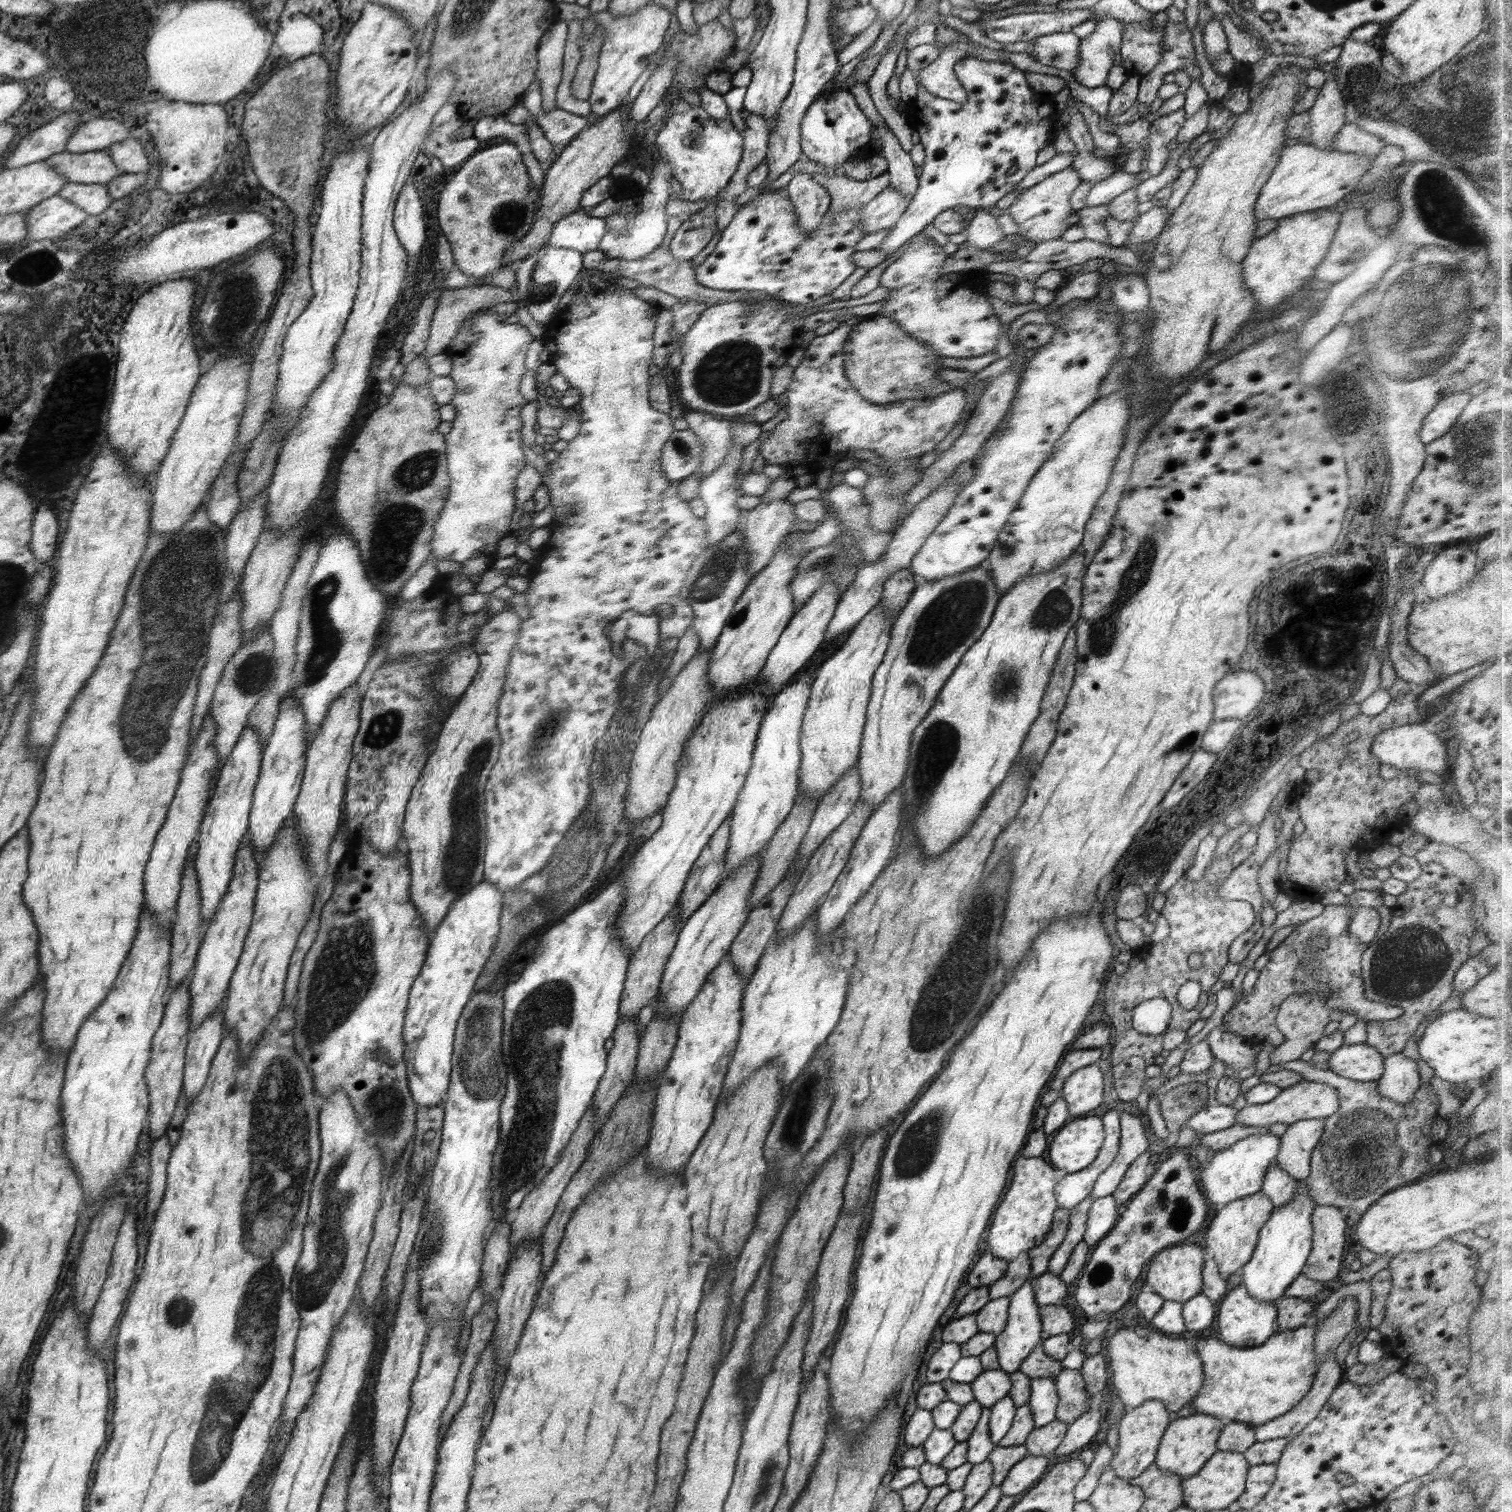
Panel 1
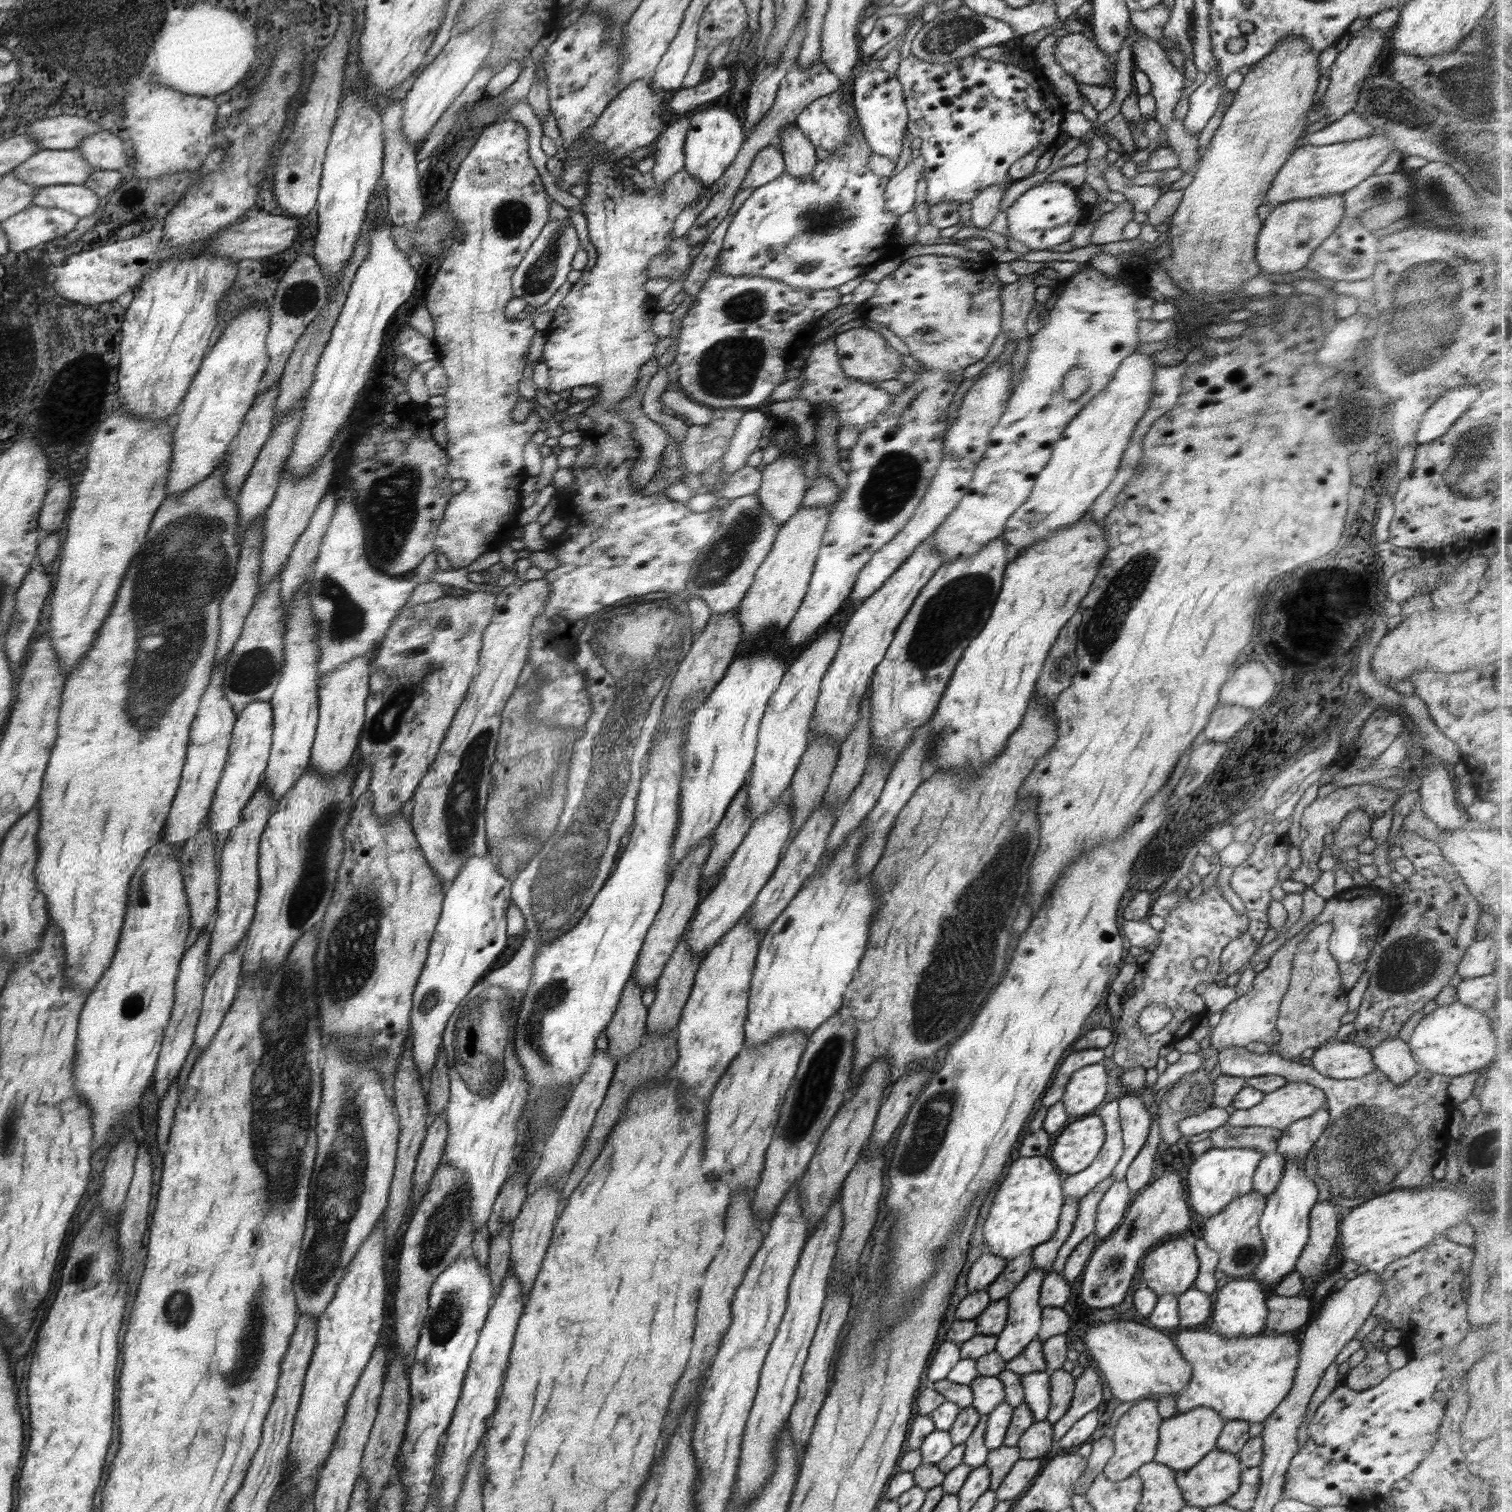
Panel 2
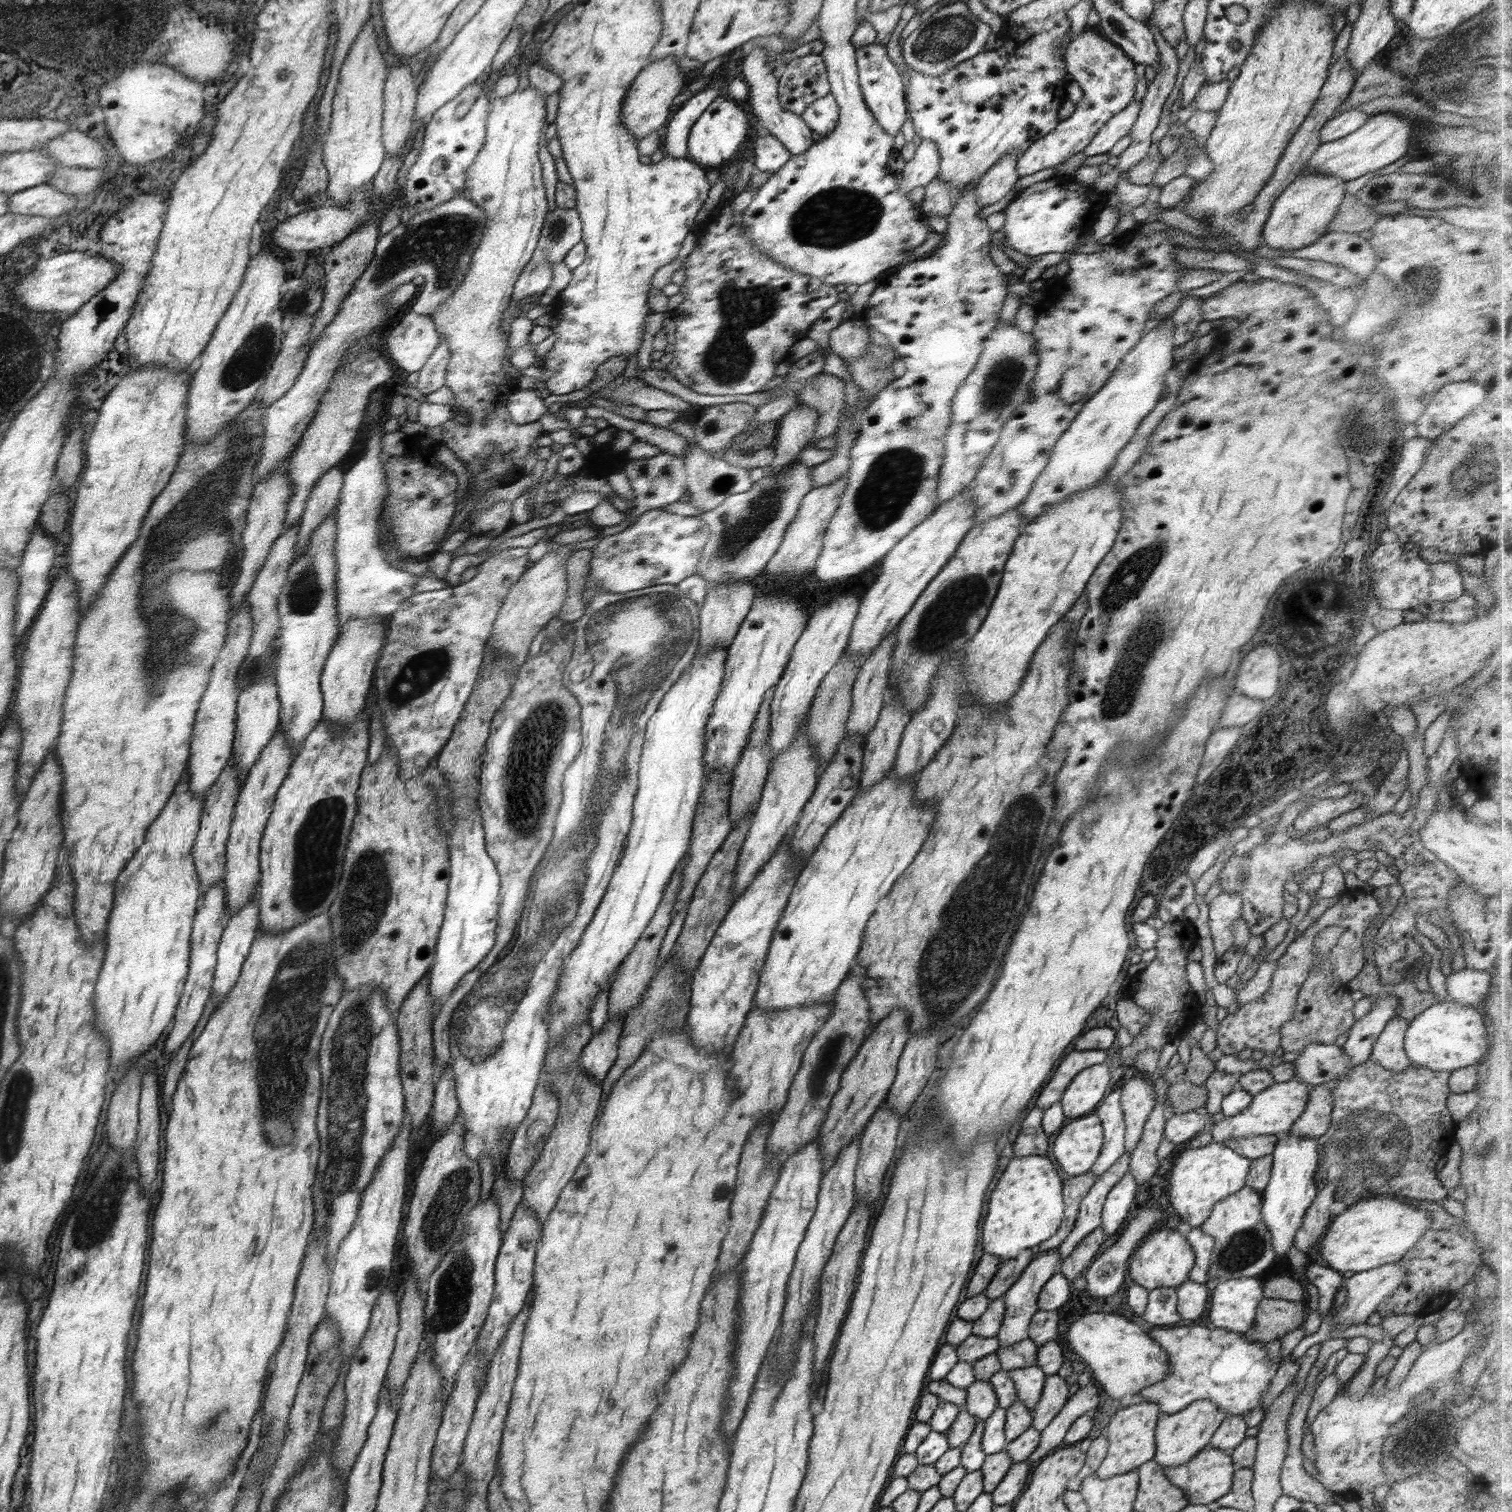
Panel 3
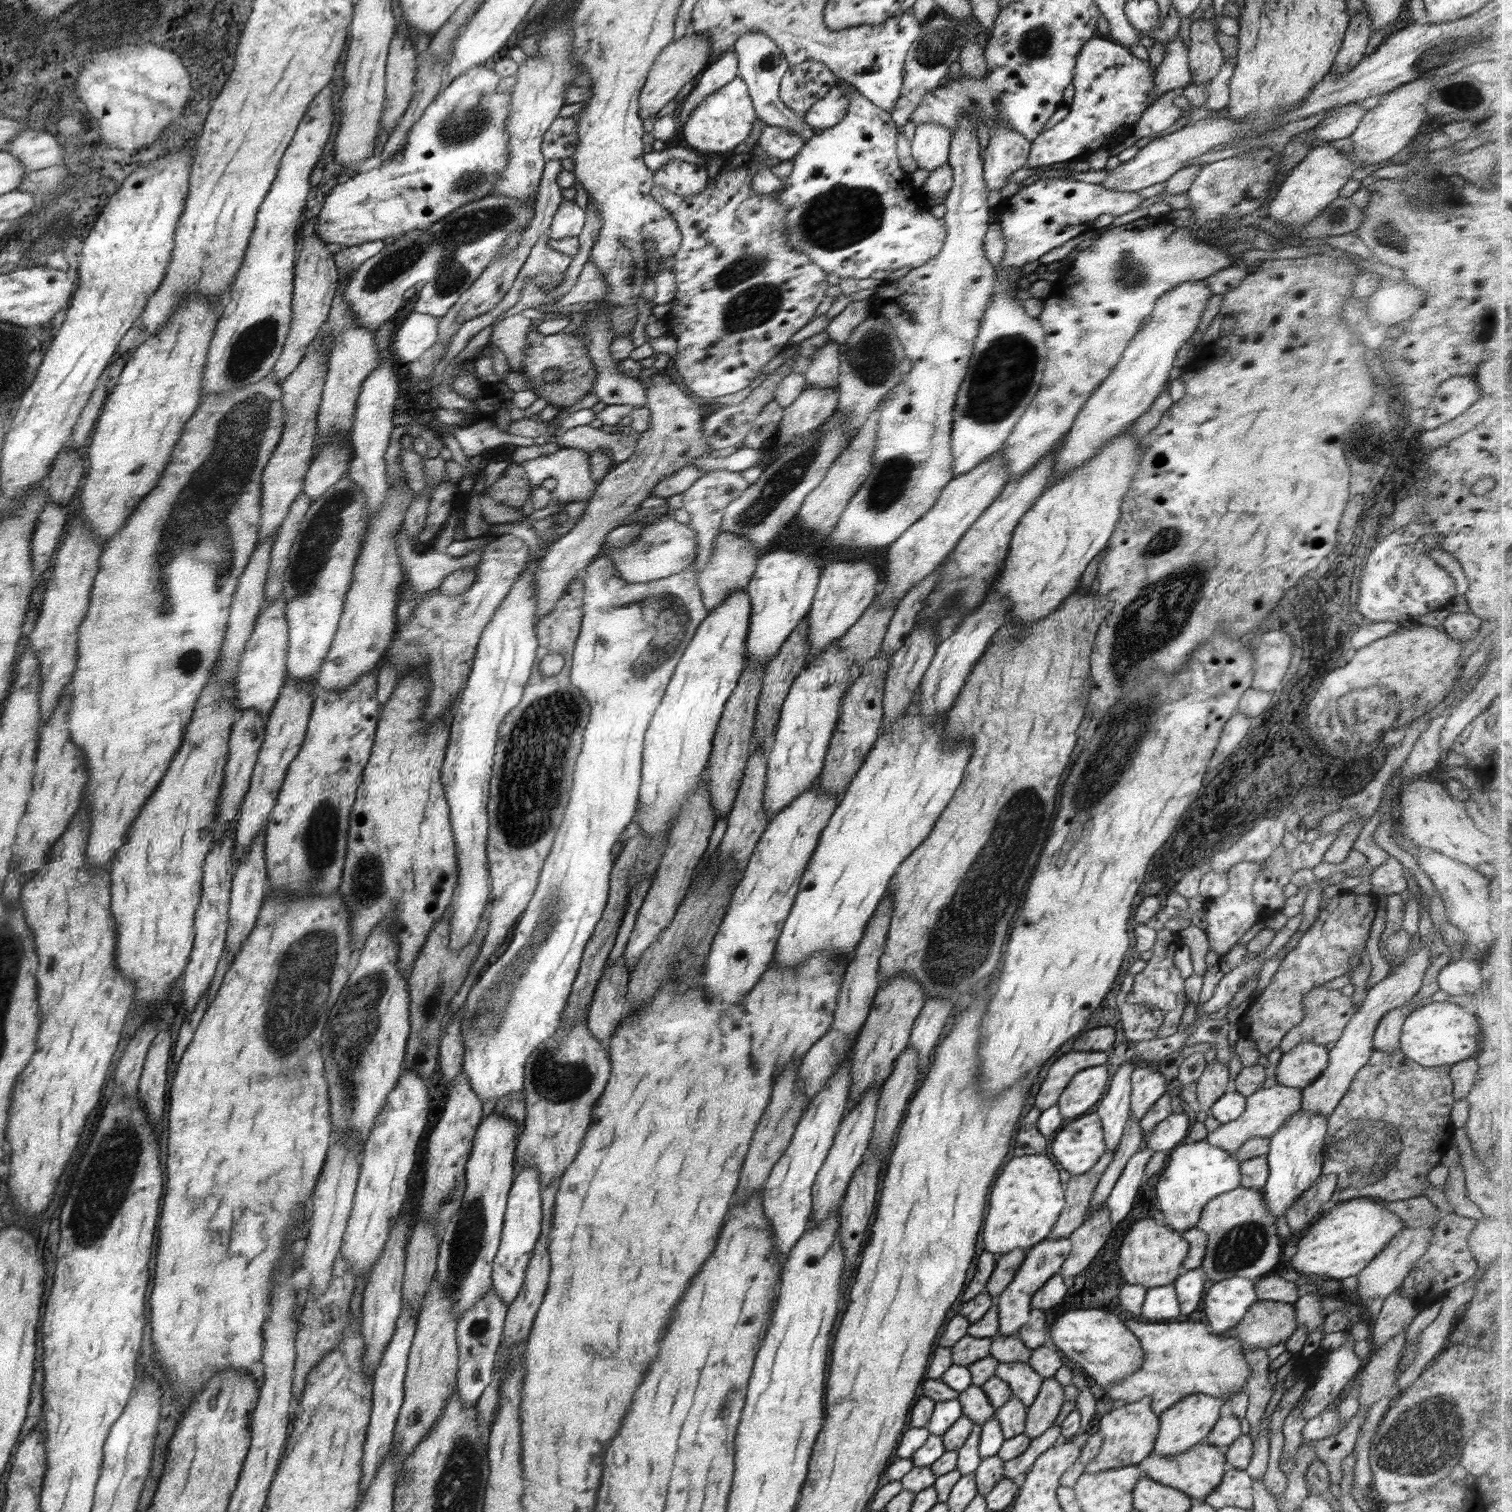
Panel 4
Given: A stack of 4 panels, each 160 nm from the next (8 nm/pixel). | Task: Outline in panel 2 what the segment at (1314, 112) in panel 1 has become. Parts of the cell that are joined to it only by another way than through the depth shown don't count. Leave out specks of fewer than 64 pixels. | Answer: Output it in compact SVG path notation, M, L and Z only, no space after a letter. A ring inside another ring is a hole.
M1367 25L1349 40L1345 50L1338 53L1329 70L1330 85L1328 85L1326 93L1321 98L1322 103L1319 107L1328 123L1334 122L1341 116L1354 111L1361 88L1365 84L1366 77L1369 76L1378 54L1382 52L1384 42L1386 42L1386 31L1368 27Z

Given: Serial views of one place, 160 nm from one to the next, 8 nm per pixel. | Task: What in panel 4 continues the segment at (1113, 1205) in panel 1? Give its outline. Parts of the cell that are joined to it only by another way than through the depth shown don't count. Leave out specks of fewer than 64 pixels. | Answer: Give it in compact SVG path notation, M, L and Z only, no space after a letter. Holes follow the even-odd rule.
M1148 1148L1136 1152L1130 1158L1124 1172L1120 1174L1114 1189L1108 1195L1106 1208L1110 1212L1110 1220L1114 1226L1124 1220L1126 1214L1132 1210L1132 1204L1134 1204L1136 1194L1138 1194L1142 1184L1146 1165L1153 1155L1154 1151Z

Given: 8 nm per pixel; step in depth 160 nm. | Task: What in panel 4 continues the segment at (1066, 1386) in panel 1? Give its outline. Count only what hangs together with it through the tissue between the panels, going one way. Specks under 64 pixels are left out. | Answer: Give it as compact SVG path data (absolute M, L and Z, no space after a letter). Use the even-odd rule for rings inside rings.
M1054 1377L1043 1380L1038 1396L1027 1407L1024 1434L1031 1439L1054 1426L1056 1416L1064 1404L1064 1389Z

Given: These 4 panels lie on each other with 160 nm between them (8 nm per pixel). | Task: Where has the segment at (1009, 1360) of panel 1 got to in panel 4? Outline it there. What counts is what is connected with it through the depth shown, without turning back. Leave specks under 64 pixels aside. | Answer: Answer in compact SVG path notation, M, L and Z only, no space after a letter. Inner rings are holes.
M1069 1238L1044 1239L1042 1242L1035 1244L1030 1249L1025 1250L1025 1257L1020 1268L1015 1272L1014 1280L1010 1285L1000 1293L996 1298L996 1306L998 1307L999 1318L999 1334L1016 1336L1018 1329L1029 1321L1032 1295L1052 1276L1055 1276L1070 1254L1073 1244Z

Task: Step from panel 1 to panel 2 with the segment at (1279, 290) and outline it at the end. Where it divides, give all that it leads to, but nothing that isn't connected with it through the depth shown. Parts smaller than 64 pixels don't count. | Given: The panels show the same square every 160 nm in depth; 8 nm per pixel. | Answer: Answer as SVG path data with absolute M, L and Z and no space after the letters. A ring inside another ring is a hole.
M1340 194L1277 204L1264 220L1257 236L1256 259L1261 270L1286 274L1305 268L1312 251L1341 224L1344 212L1344 198Z

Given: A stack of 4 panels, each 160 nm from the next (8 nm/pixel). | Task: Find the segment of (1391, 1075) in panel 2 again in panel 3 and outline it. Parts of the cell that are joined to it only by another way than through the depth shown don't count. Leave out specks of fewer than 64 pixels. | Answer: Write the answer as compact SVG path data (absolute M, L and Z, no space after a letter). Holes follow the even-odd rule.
M1400 1016L1392 1017L1374 1043L1371 1058L1375 1063L1391 1071L1403 1071L1409 1066L1405 1051L1405 1034L1409 1022Z

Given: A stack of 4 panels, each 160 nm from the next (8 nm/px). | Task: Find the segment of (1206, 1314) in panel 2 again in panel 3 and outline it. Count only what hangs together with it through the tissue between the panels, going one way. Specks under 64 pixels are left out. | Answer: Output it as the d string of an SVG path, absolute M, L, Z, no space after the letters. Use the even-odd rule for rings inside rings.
M1255 1277L1221 1280L1212 1290L1208 1320L1211 1328L1219 1328L1230 1332L1244 1333L1253 1327L1257 1306L1264 1298L1263 1285ZM1188 1280L1175 1289L1177 1293L1177 1311L1184 1320L1196 1320L1208 1304L1208 1288L1204 1284Z

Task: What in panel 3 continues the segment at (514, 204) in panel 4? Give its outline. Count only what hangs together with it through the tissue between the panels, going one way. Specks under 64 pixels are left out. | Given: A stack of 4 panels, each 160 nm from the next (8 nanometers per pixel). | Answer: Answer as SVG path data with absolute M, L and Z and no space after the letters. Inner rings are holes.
M464 195L453 200L416 213L404 224L384 234L377 244L373 262L366 267L361 278L353 284L348 299L341 304L341 311L329 326L325 335L311 346L302 372L284 396L278 397L265 408L263 424L265 435L261 455L257 464L257 478L271 477L282 463L289 462L292 452L301 436L313 422L321 399L333 382L349 348L358 339L370 336L378 327L386 324L388 312L383 310L383 296L399 284L409 283L417 277L423 278L423 290L412 309L419 315L432 314L444 304L461 286L462 279L470 270L473 254L488 229L488 217L484 208L474 204Z

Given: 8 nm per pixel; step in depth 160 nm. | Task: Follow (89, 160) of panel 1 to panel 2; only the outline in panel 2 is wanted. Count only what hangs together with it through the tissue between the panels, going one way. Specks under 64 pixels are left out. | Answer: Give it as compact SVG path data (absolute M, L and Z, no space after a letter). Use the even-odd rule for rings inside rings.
M42 149L11 173L26 184L44 187L57 184L83 185L94 171L96 168L75 149Z

